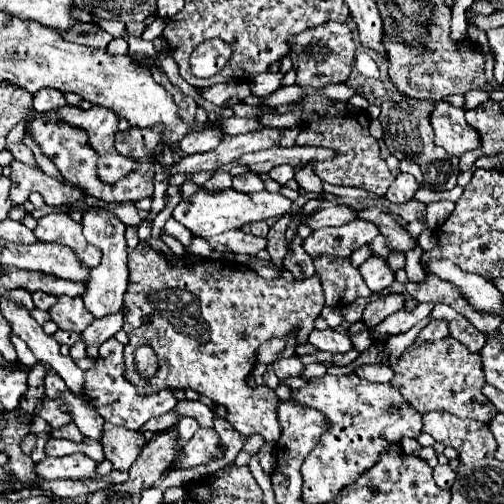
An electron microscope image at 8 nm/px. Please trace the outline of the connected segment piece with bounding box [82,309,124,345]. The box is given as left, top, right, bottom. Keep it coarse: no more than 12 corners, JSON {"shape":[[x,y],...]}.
{"shape":[[124,309],[96,319],[84,333],[86,345],[100,345],[124,325]]}

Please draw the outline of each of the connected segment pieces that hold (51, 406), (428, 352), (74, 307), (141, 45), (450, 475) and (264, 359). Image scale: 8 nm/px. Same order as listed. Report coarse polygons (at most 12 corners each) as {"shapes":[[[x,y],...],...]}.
{"shapes":[[[42,401],[40,415],[52,429],[72,423],[70,413],[50,401]],[[452,337],[406,349],[392,385],[418,413],[490,423],[478,353]],[[58,297],[48,313],[64,331],[82,333],[94,321],[82,297]],[[126,35],[129,53],[144,53],[156,59],[157,51],[151,41]],[[448,465],[434,467],[438,487],[450,489],[456,473]],[[284,339],[260,345],[258,361],[270,365],[286,349]]]}

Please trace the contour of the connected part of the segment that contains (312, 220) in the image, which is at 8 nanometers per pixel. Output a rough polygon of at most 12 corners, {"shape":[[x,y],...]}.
{"shape":[[340,203],[312,213],[306,225],[312,229],[350,223],[354,207]]}

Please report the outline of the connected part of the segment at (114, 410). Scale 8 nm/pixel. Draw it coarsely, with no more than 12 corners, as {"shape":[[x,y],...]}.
{"shape":[[100,345],[86,395],[106,421],[138,431],[174,409],[170,389],[140,395],[124,345]]}

